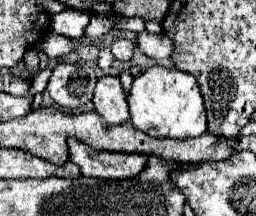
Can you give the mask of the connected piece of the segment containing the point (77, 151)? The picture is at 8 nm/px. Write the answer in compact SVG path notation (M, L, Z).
M76 138L68 140L68 148L70 148L70 160L74 164L80 166L82 176L90 176L90 178L104 178L104 180L126 180L126 178L134 178L138 176L148 162L146 154L124 154L124 152L96 152L94 148L78 142Z

